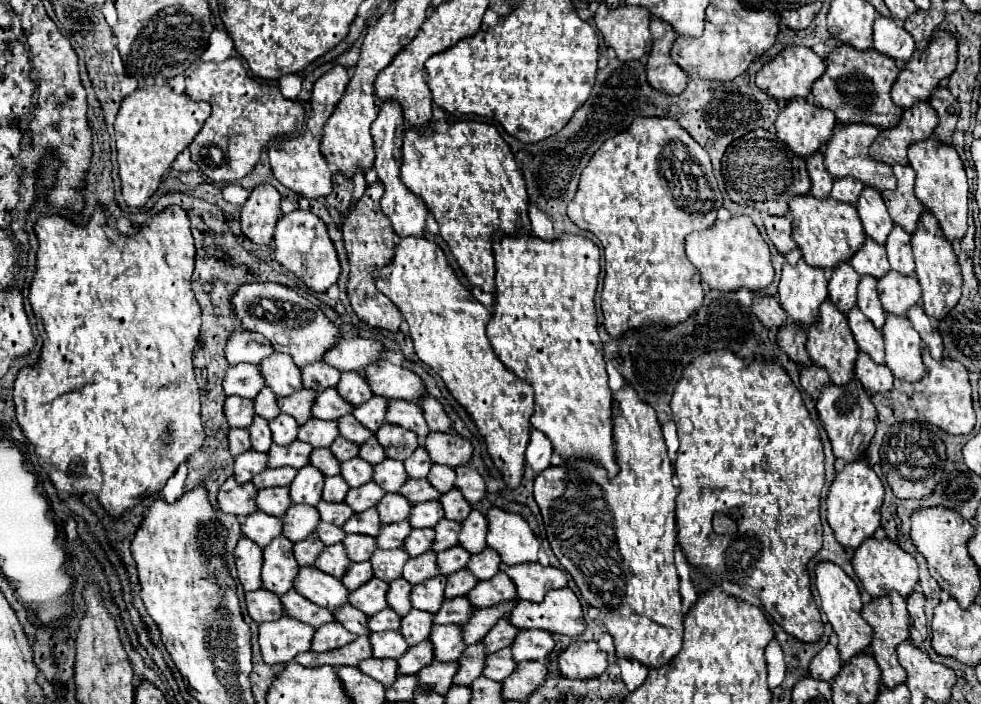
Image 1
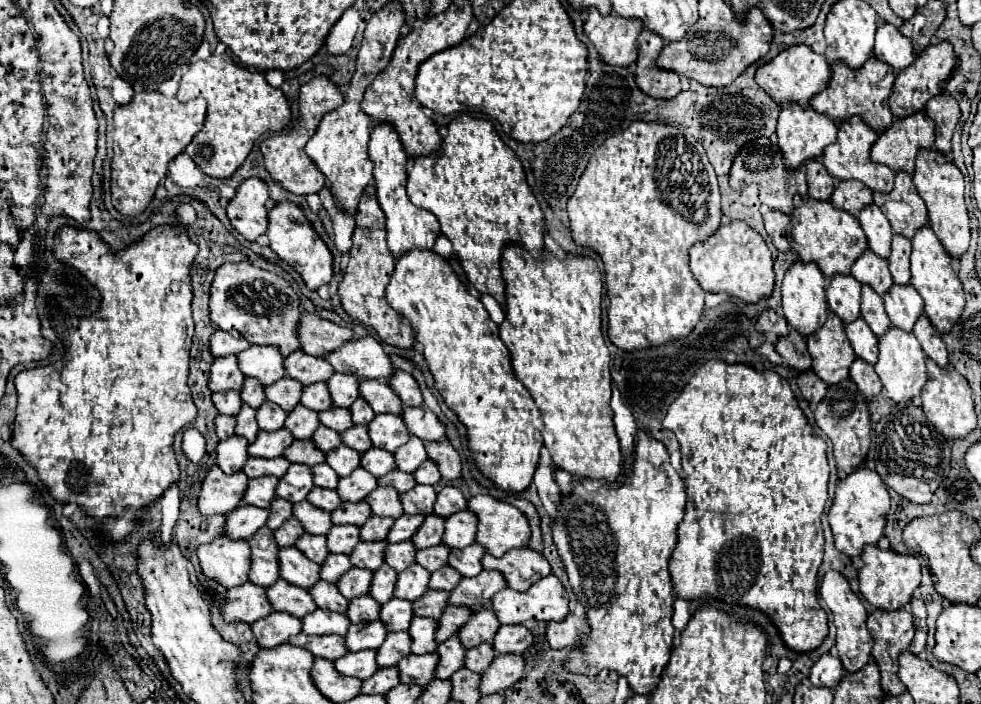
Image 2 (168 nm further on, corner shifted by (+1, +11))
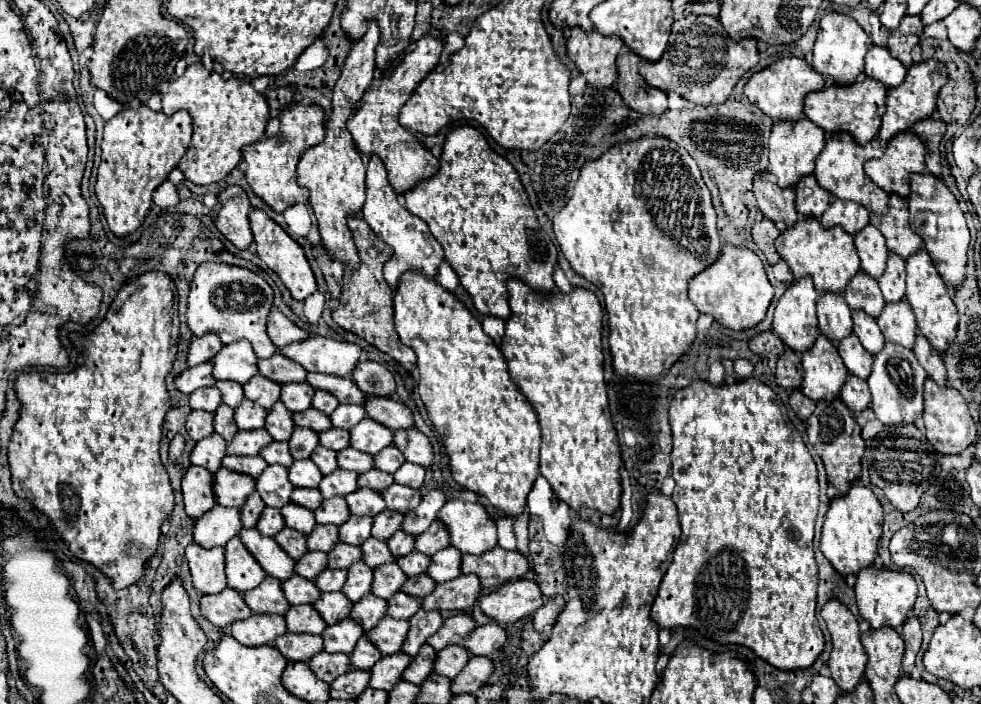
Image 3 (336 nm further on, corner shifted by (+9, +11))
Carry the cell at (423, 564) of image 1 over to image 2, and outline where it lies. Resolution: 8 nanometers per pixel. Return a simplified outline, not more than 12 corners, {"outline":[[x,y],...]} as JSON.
{"outline":[[410,540],[386,546],[386,564],[402,572],[414,564]]}

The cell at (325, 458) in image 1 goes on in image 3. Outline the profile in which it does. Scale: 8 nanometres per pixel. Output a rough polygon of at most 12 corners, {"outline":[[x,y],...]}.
{"outline":[[272,442],[260,454],[268,464],[294,462],[288,442]]}

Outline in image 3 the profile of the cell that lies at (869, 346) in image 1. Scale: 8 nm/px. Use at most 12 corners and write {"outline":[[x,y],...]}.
{"outline":[[856,334],[838,342],[850,374],[868,378],[872,354]]}

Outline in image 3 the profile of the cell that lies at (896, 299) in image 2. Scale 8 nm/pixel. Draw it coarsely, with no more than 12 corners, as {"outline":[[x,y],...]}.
{"outline":[[906,300],[886,304],[878,326],[888,342],[914,346],[916,322]]}

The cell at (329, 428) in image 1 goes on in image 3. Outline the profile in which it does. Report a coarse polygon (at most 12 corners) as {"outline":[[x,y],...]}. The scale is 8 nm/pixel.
{"outline":[[276,402],[266,416],[268,434],[288,440],[296,428],[292,412]]}

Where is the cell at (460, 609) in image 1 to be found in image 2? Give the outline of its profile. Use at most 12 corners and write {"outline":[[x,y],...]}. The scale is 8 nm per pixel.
{"outline":[[428,590],[414,602],[414,616],[438,620],[448,592]]}

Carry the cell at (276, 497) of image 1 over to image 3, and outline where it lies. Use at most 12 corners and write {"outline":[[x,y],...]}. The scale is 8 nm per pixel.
{"outline":[[226,468],[216,474],[218,504],[242,508],[256,480]]}

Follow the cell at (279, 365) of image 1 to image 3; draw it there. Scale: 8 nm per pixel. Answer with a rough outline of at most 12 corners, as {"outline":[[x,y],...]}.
{"outline":[[248,340],[222,346],[212,358],[214,378],[246,384],[258,374]]}

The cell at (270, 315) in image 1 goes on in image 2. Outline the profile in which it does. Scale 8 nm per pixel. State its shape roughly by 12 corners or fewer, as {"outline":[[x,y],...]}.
{"outline":[[248,262],[222,264],[210,320],[250,344],[300,348],[290,282]]}

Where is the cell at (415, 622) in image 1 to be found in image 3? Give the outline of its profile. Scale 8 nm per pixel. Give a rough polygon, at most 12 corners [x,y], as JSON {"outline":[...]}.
{"outline":[[374,594],[354,604],[352,620],[366,632],[388,614],[388,602]]}

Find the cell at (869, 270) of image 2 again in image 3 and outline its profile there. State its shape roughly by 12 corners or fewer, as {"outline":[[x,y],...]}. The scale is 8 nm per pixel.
{"outline":[[860,270],[846,286],[846,302],[878,318],[884,296]]}

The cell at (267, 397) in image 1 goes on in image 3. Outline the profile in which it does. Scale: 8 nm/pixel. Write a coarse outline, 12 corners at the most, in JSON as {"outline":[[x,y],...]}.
{"outline":[[220,380],[224,404],[236,408],[244,400],[242,384]]}

